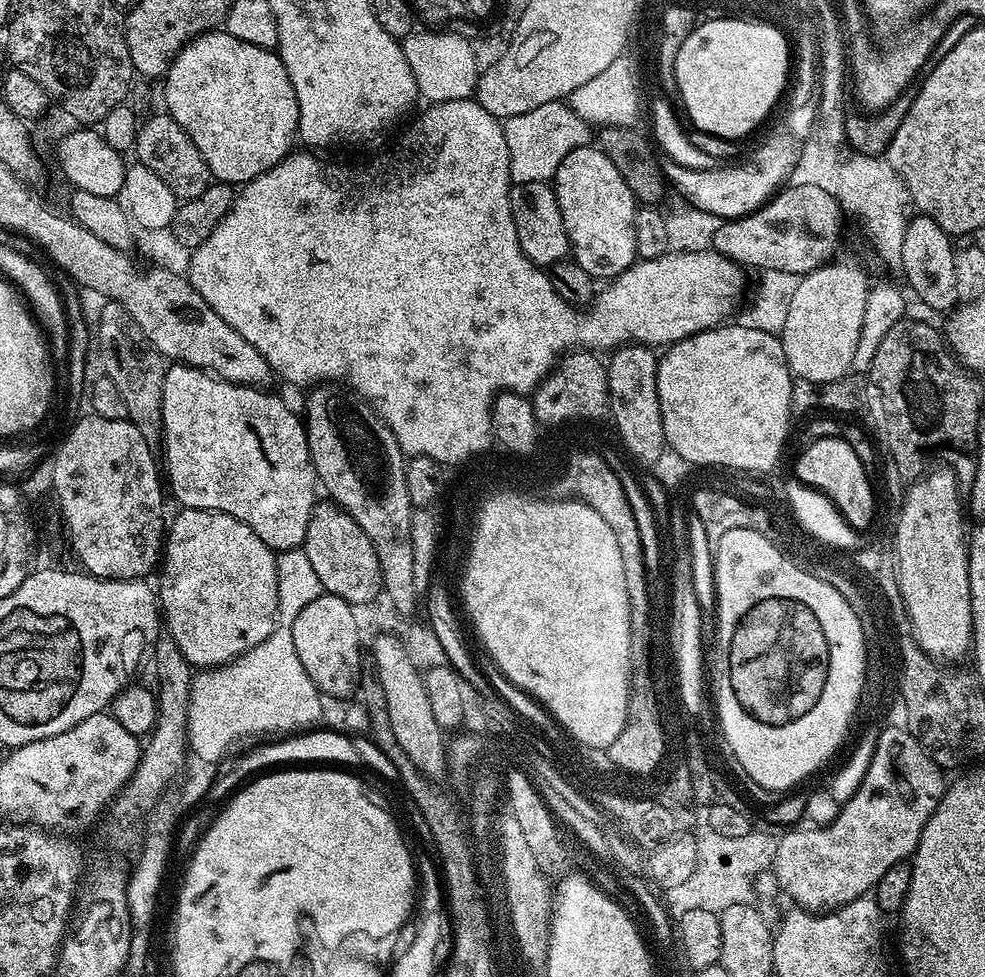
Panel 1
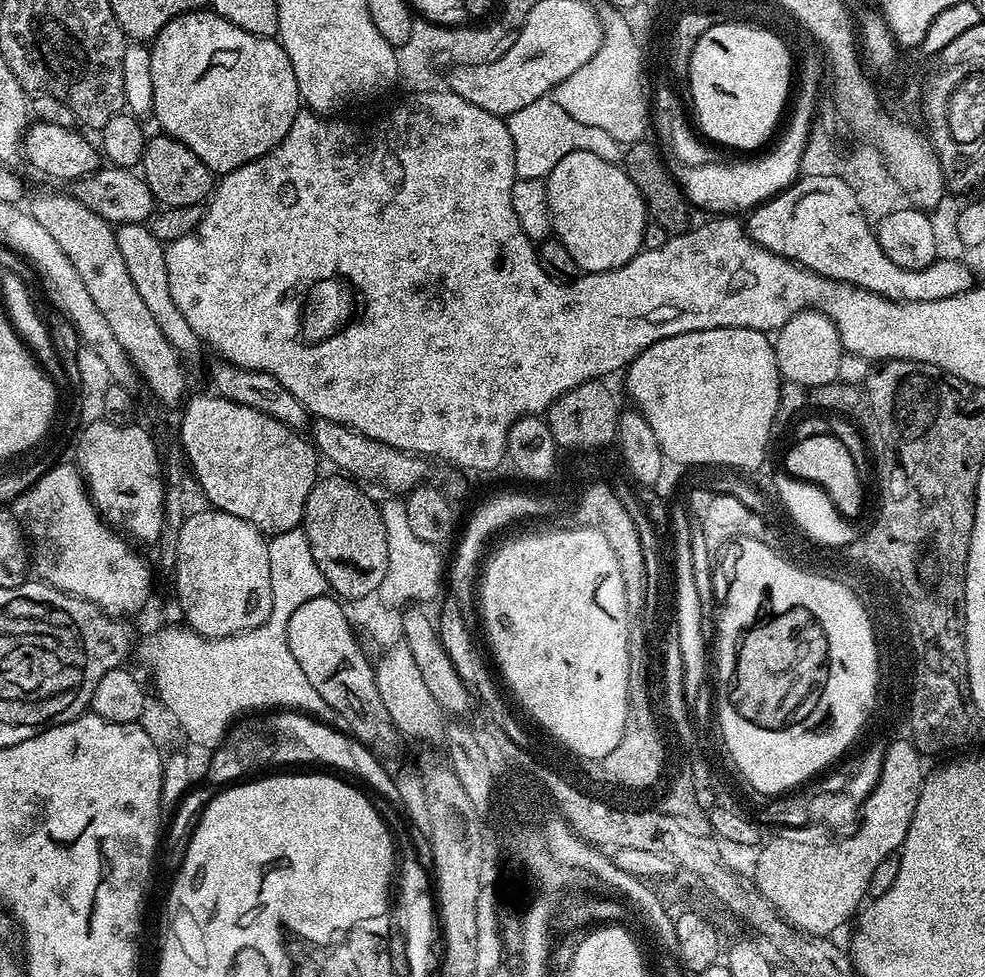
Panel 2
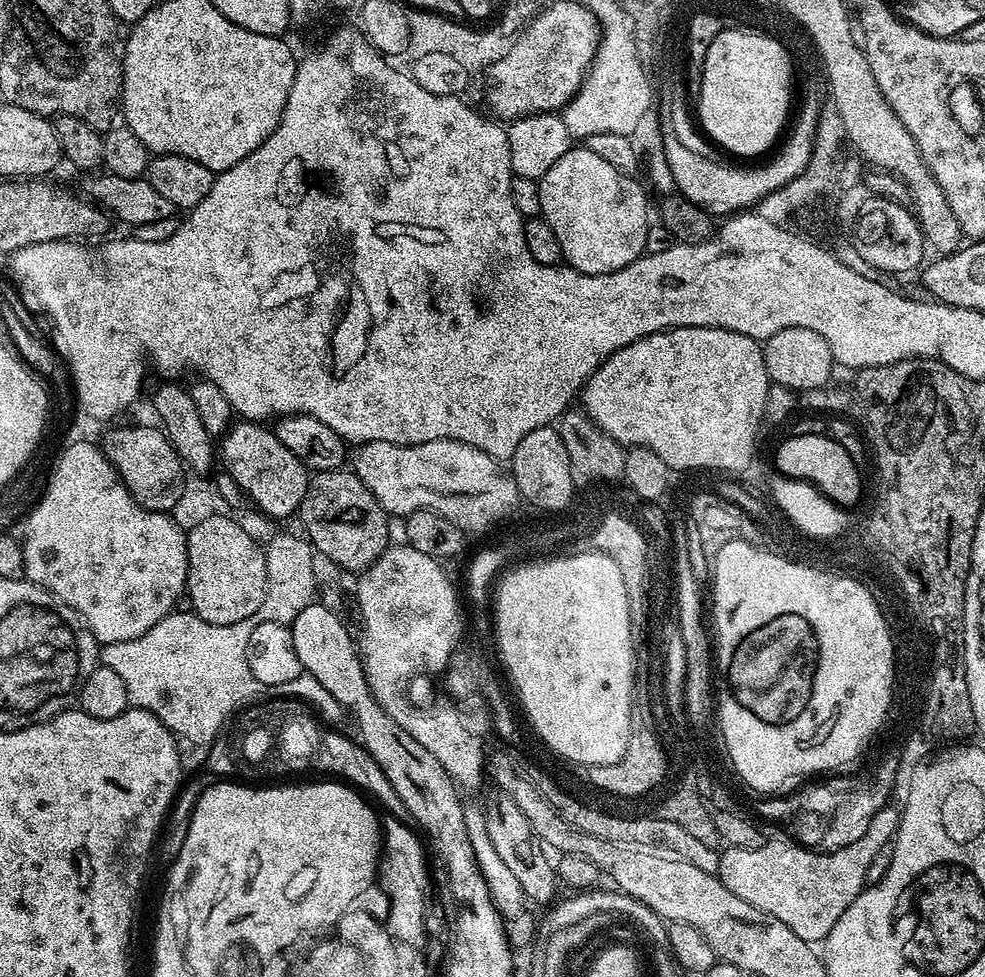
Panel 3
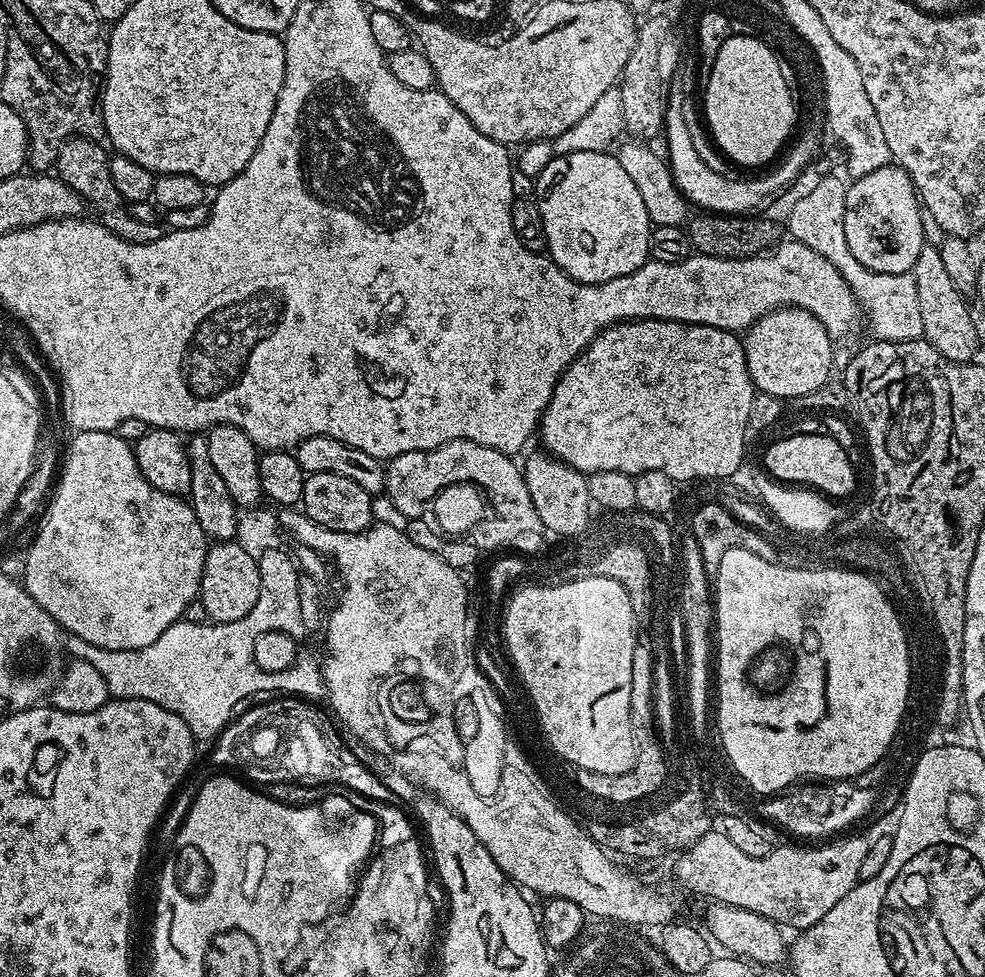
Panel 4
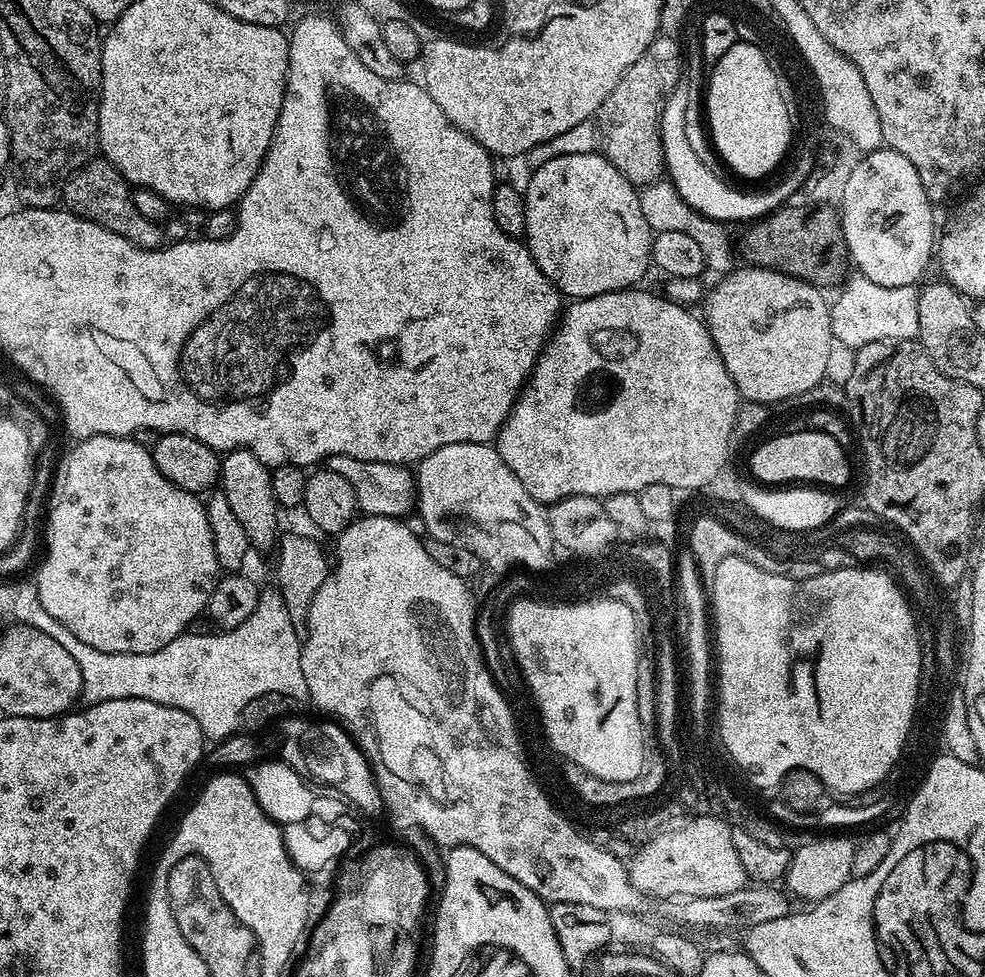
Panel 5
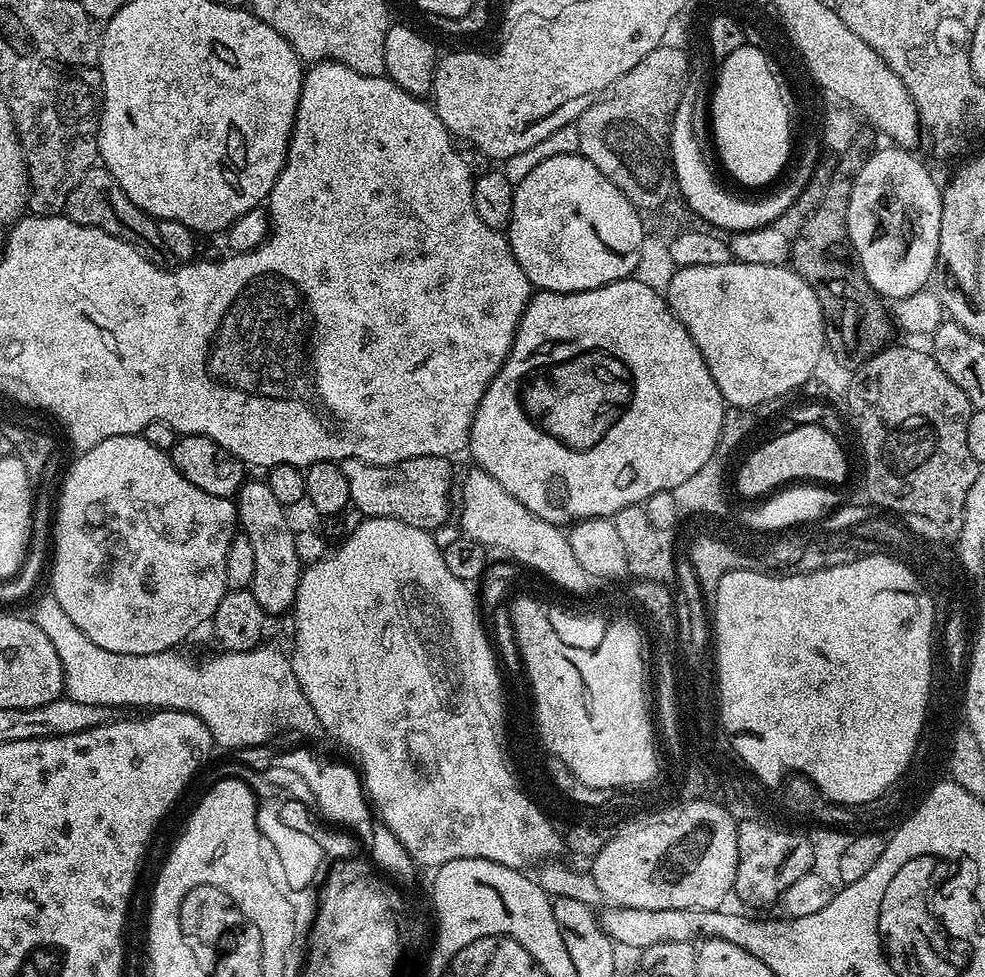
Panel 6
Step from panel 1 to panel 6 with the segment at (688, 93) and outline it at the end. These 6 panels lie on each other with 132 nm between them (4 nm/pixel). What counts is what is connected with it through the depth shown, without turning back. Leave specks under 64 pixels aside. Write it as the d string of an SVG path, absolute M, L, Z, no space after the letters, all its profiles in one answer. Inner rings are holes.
M745 46L734 50L734 54L730 54L719 65L720 77L716 80L716 93L712 96L712 116L710 115L710 132L714 137L716 136L716 148L720 151L720 160L724 163L724 168L737 180L740 184L749 184L750 187L756 188L759 184L768 184L780 171L784 168L784 163L788 160L788 154L793 151L792 145L789 144L788 139L791 137L790 128L791 122L788 118L788 105L784 101L784 97L780 93L778 82L775 80L775 74L772 72L772 61L769 59L767 52L761 48L753 48Z

